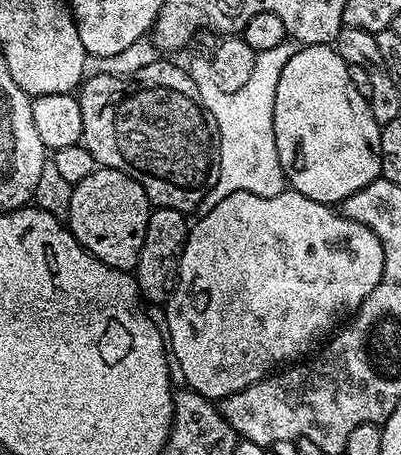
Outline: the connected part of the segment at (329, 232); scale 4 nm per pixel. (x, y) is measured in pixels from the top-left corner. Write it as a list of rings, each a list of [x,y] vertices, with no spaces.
[[[283,191],[280,195],[261,197],[251,193],[233,193],[214,209],[206,209],[198,222],[193,222],[186,238],[186,246],[178,264],[178,280],[173,293],[165,302],[166,325],[168,334],[168,349],[178,360],[178,369],[189,388],[203,393],[211,399],[230,397],[242,389],[247,389],[252,383],[261,381],[275,367],[285,366],[287,363],[297,362],[317,341],[327,340],[326,332],[341,319],[342,316],[353,314],[364,303],[364,299],[376,288],[384,271],[384,251],[380,247],[380,239],[368,227],[356,223],[352,219],[343,217],[341,212],[335,211],[329,205],[321,205],[319,201],[308,199],[304,195],[293,191]]]

